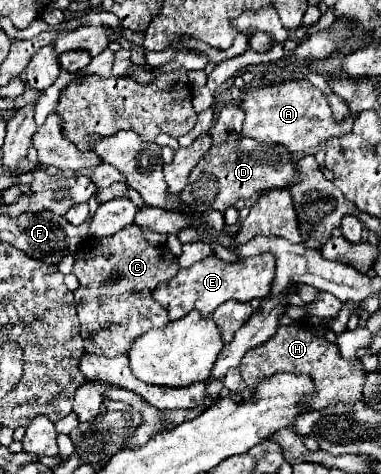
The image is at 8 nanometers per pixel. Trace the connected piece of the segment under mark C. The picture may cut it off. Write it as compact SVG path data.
M125 225L121 233L109 237L85 239L73 265L73 275L79 279L75 303L85 349L93 355L115 357L127 353L135 337L153 327L165 327L169 317L149 293L169 281L169 277L175 277L177 269L177 257L165 245L155 247L147 243L137 225Z

